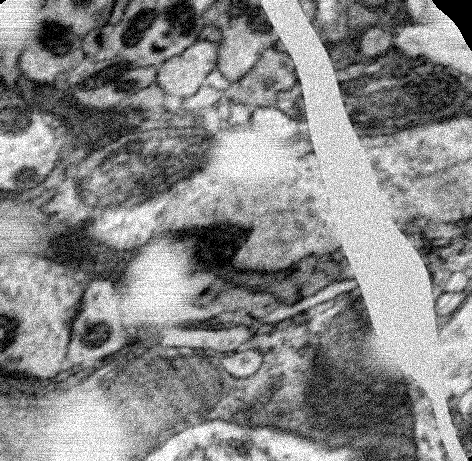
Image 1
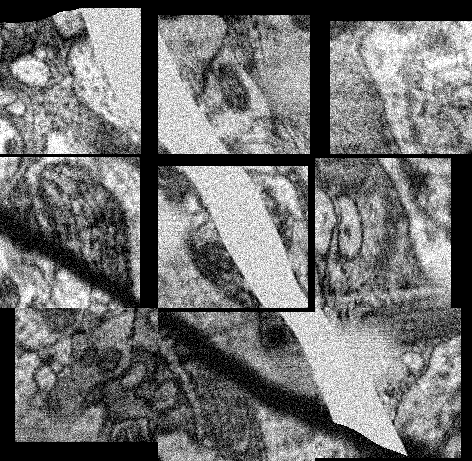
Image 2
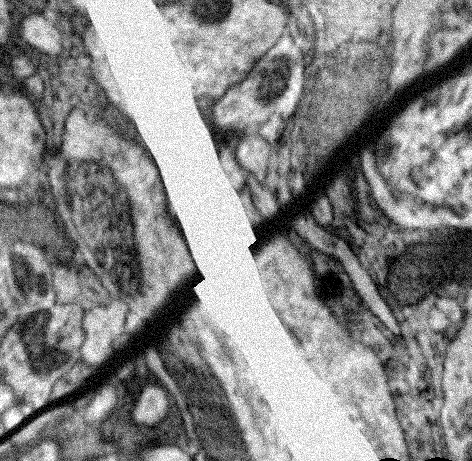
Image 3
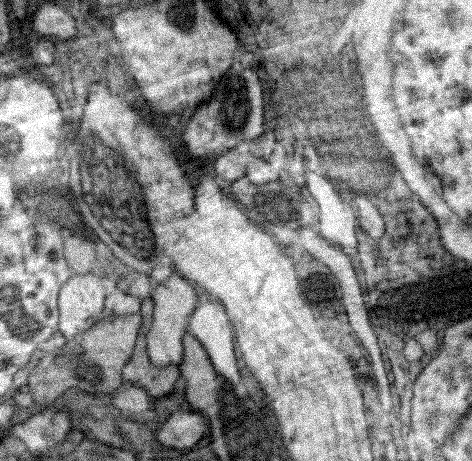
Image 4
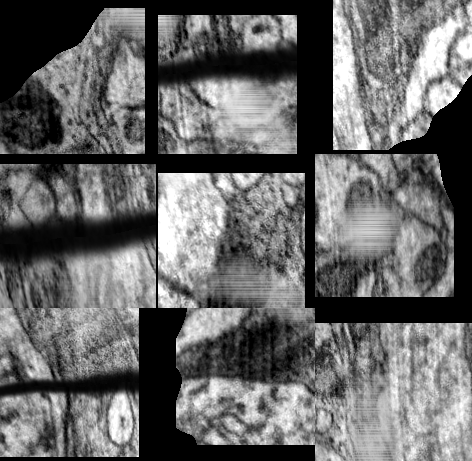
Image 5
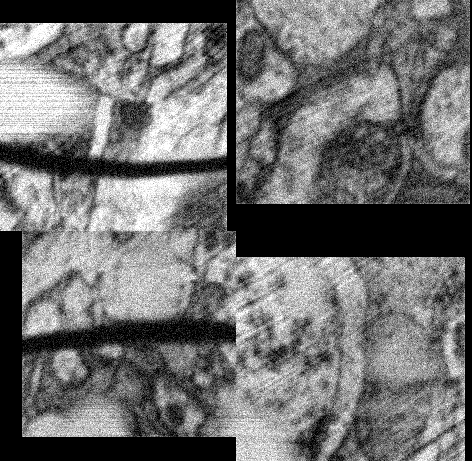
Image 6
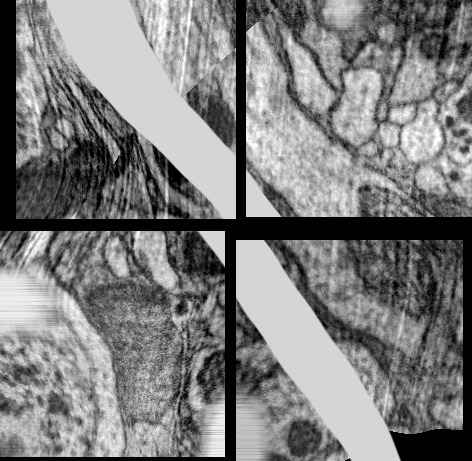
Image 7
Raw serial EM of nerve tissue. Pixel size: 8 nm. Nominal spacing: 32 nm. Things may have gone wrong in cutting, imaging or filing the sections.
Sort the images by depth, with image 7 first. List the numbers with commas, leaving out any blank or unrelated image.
7, 4, 6, 3, 2, 1, 5

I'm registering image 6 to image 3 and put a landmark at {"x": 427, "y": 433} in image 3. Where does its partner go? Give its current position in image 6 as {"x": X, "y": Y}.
{"x": 67, "y": 229}

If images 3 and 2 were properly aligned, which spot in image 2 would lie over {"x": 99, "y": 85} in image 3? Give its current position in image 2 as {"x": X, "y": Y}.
{"x": 81, "y": 100}

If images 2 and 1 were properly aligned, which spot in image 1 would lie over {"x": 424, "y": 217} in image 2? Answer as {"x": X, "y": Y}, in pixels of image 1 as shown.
{"x": 257, "y": 441}

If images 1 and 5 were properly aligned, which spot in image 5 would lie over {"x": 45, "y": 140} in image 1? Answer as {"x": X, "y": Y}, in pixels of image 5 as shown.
{"x": 339, "y": 234}

